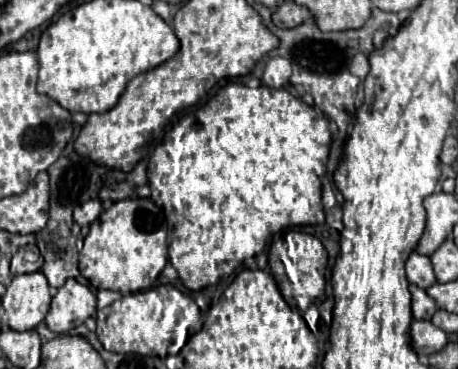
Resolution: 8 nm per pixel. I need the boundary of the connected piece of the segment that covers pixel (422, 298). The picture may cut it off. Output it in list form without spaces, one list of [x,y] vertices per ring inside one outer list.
[[[409,285],[409,291],[411,291],[411,313],[413,313],[413,319],[421,319],[421,321],[429,321],[433,317],[433,313],[437,311],[437,305],[435,301],[423,291],[419,289],[417,285]]]

